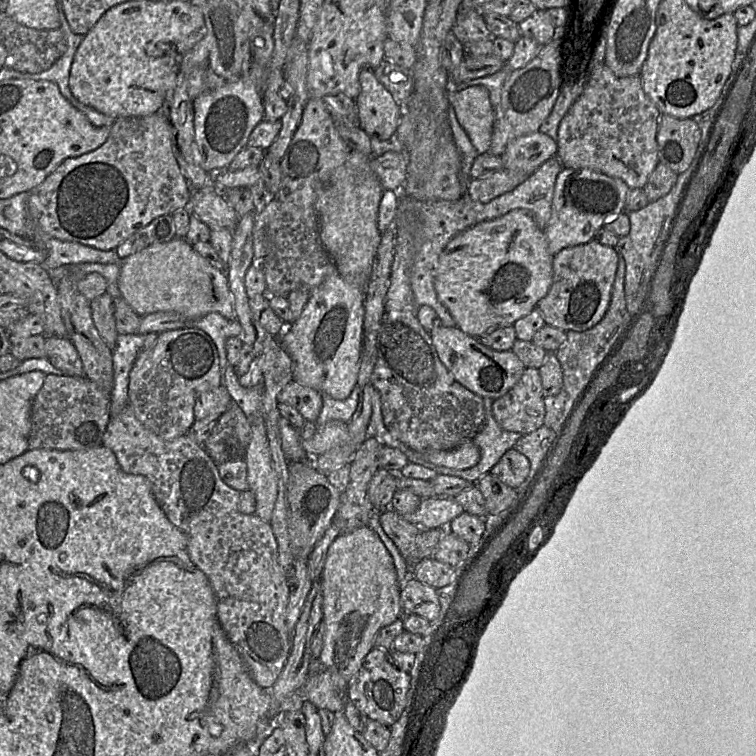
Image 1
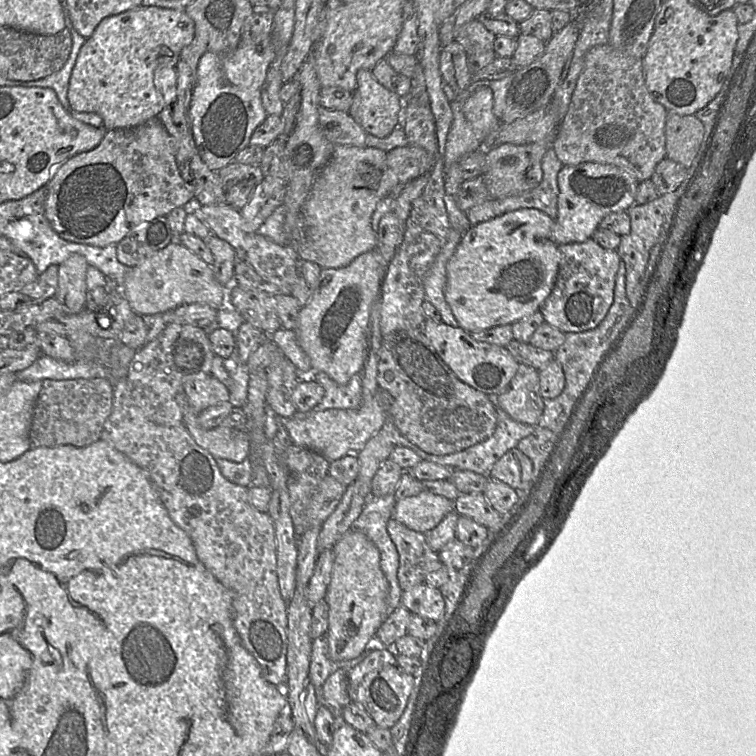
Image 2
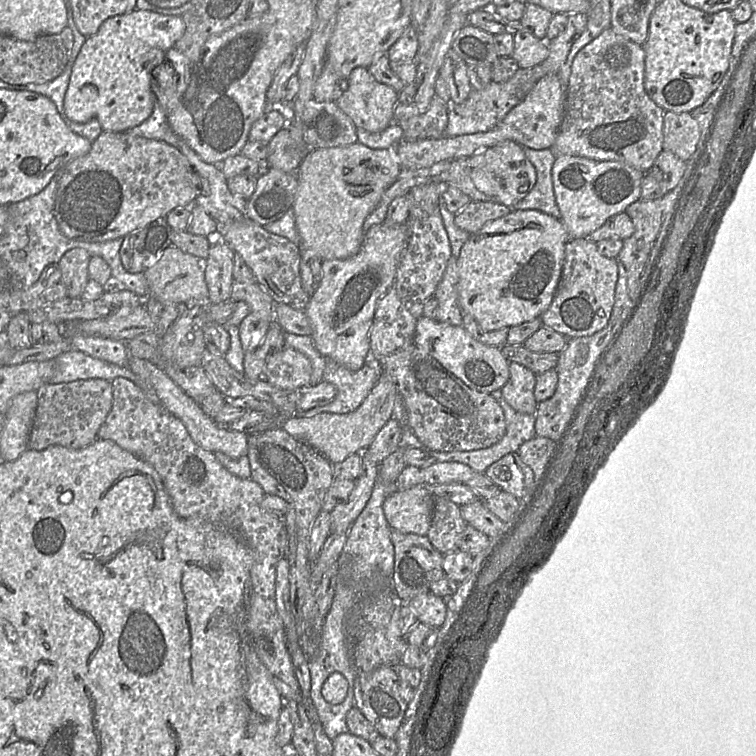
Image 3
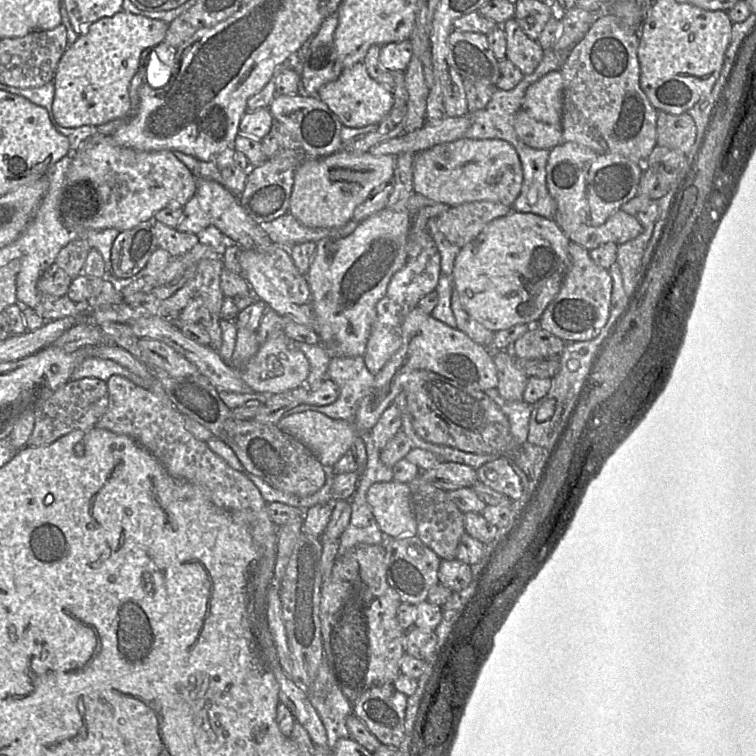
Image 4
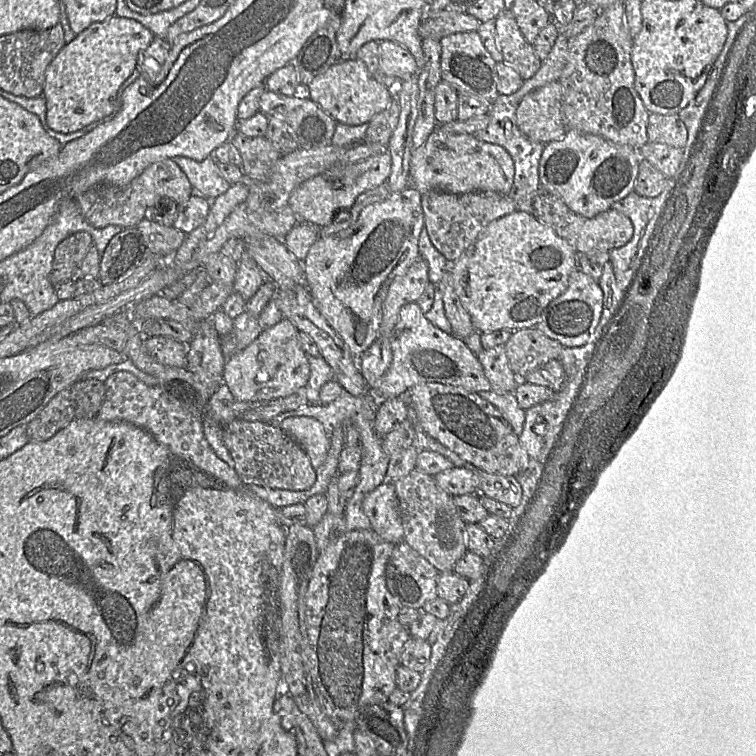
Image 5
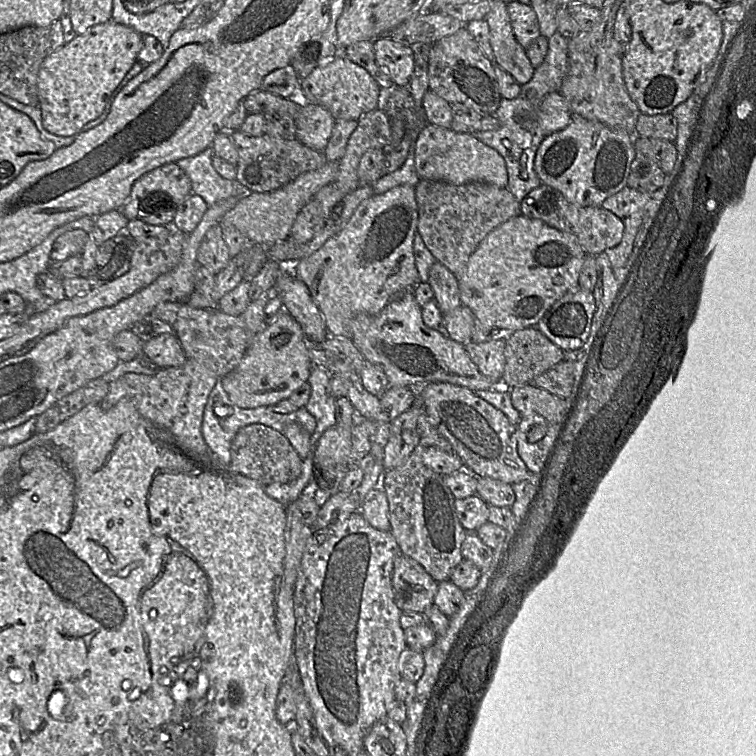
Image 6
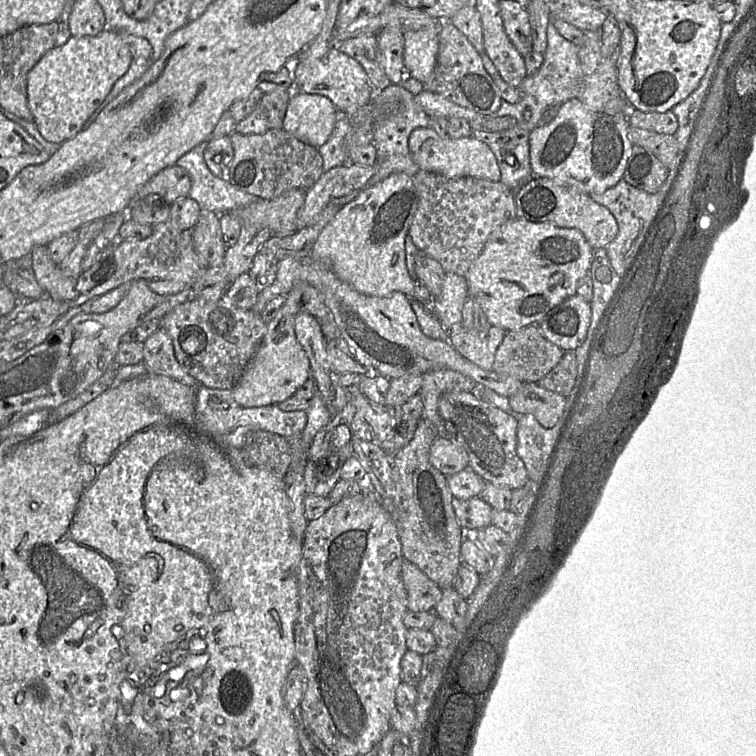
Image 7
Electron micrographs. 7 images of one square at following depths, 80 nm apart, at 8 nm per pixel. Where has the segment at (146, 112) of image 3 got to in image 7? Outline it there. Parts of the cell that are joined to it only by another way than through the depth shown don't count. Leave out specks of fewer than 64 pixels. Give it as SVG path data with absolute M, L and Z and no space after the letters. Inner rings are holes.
M109 28L95 36L71 36L64 45L49 50L27 76L28 105L40 134L56 144L76 136L132 60L129 46Z

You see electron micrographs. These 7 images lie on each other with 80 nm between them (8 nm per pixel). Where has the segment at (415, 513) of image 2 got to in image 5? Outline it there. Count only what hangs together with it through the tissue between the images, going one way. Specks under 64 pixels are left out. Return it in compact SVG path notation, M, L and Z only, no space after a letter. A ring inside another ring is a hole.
M386 480L368 493L362 508L371 529L386 541L397 544L403 541L404 530L393 482Z

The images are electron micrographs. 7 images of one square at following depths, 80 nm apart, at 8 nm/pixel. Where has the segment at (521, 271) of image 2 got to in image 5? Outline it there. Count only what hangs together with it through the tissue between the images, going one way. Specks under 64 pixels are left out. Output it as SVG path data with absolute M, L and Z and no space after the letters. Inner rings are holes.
M516 210L509 215L491 222L483 231L478 240L471 247L469 247L461 255L461 257L451 264L451 274L455 292L458 295L461 304L470 315L475 330L479 333L486 333L497 330L516 331L523 328L536 327L548 305L566 290L569 284L570 275L576 268L577 253L567 240L560 237L552 227L541 222L532 213Z

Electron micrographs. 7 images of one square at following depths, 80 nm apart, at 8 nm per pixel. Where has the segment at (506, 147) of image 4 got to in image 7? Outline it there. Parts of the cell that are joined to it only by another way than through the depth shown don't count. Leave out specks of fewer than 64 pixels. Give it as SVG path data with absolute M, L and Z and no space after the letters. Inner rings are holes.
M418 128L410 135L409 148L420 170L452 179L473 177L500 182L501 171L494 153L487 144L473 136L460 139L442 138L433 128Z

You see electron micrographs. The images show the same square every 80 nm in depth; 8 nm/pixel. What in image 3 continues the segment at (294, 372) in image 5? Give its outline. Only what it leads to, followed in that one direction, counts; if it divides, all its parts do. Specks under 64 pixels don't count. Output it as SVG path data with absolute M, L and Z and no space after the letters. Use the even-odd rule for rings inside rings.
M284 346L268 359L260 379L283 391L299 391L309 386L311 373L309 359Z

